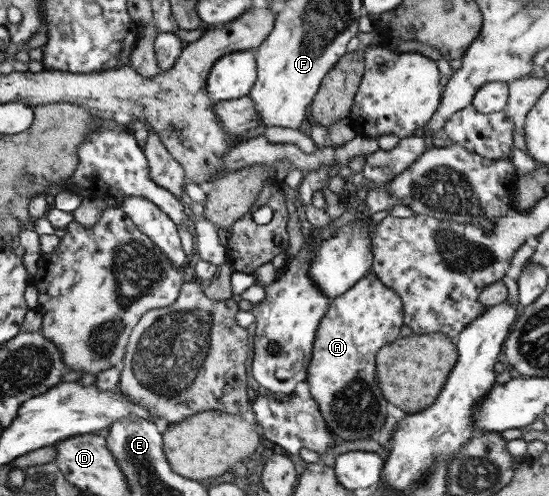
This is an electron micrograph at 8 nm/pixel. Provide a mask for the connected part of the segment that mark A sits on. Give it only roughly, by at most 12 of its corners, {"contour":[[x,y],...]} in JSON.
{"contour":[[375,274],[330,300],[306,382],[331,436],[376,438],[376,353],[402,298]]}

